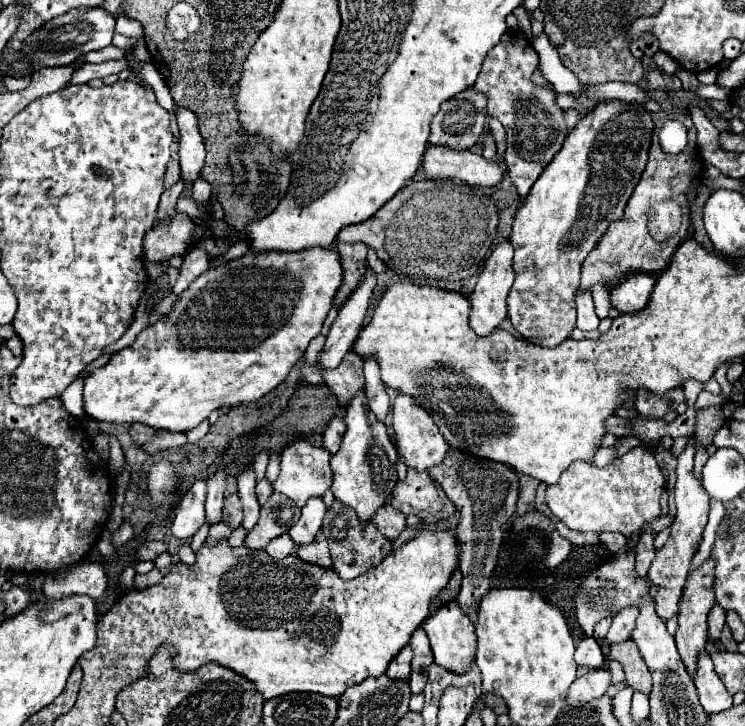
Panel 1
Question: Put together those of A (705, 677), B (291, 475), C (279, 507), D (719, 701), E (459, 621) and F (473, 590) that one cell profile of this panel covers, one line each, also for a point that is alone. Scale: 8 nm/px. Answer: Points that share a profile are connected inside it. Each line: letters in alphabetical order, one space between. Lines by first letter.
A D
B
C
E
F

